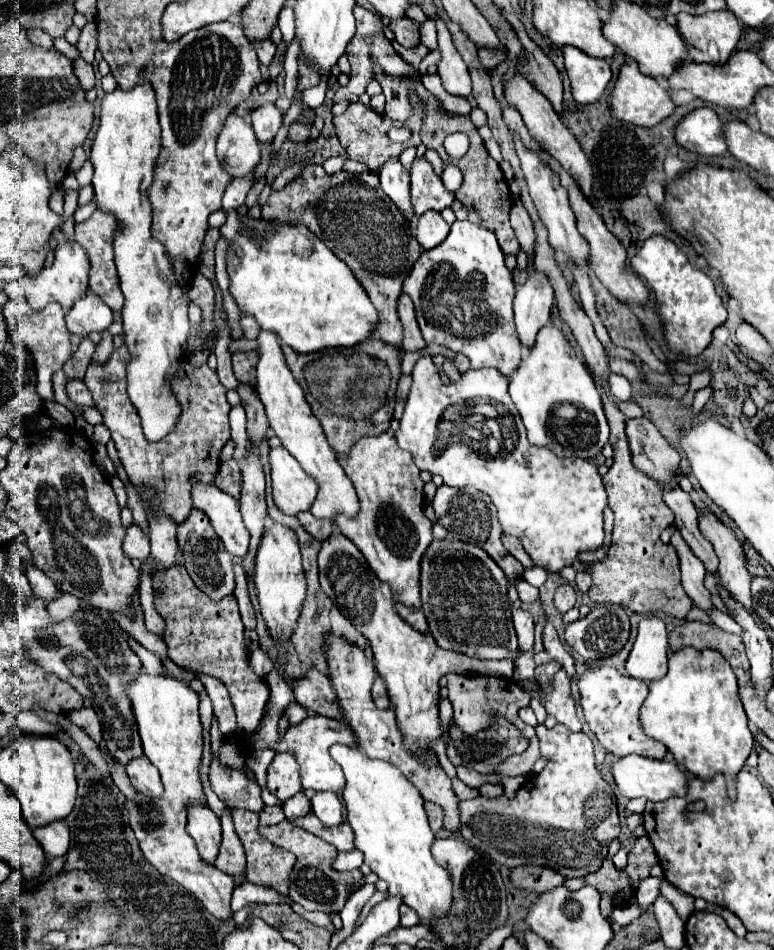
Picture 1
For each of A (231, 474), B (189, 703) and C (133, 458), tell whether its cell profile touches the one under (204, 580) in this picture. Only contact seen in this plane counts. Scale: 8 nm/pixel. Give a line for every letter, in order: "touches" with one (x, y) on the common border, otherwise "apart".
A: apart
B: apart
C: touches (186, 516)

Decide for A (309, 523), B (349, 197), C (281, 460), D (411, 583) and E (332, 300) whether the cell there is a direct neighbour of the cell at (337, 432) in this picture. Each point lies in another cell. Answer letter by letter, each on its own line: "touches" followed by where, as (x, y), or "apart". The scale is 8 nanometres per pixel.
A: apart
B: touches (385, 341)
C: apart
D: touches (359, 439)
E: touches (326, 348)

